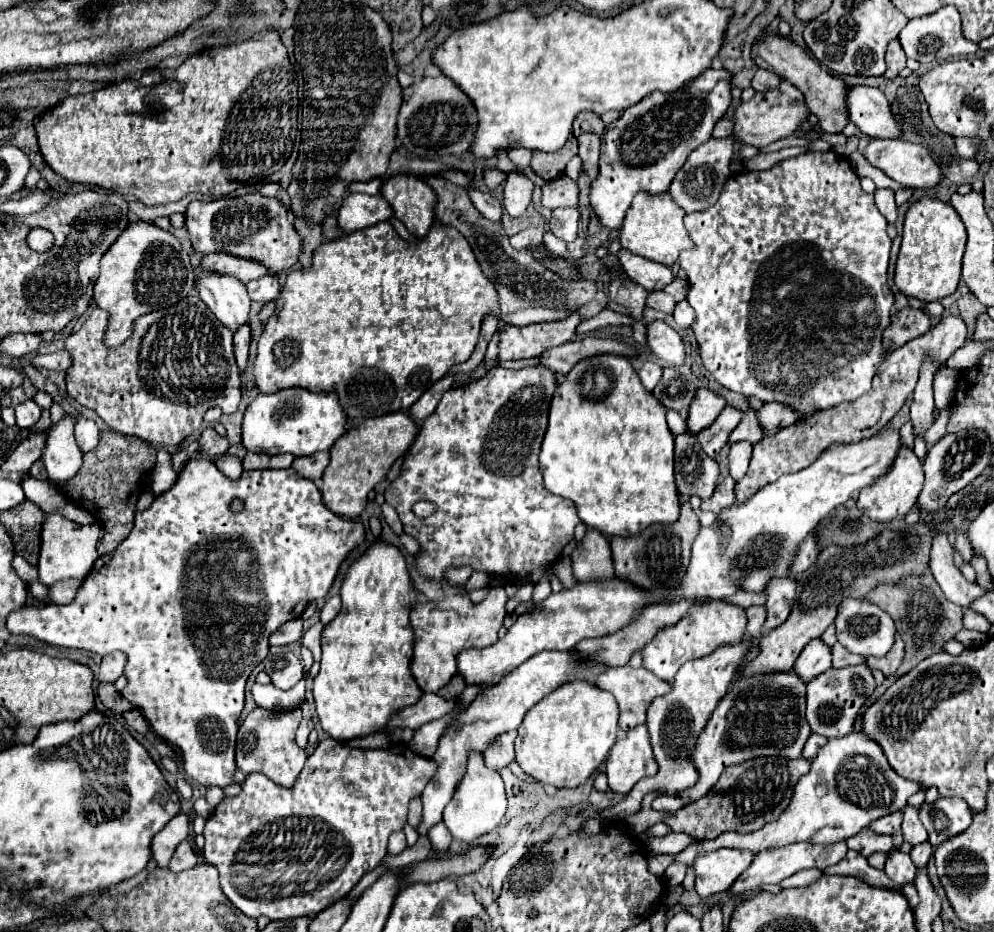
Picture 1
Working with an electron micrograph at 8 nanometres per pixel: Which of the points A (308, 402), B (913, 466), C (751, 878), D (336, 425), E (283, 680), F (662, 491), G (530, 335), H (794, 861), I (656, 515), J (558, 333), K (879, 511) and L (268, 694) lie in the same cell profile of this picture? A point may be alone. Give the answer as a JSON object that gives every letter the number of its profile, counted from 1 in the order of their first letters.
{"A":1,"B":2,"C":3,"D":1,"E":4,"F":5,"G":6,"H":3,"I":5,"J":6,"K":2,"L":7}

